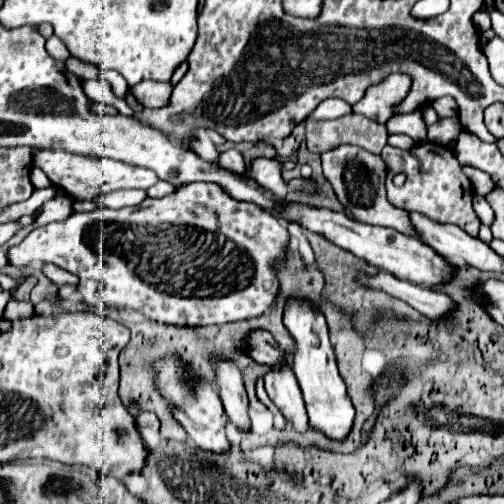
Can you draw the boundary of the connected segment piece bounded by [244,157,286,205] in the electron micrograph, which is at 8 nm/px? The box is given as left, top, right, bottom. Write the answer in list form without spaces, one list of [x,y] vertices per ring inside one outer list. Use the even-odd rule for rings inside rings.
[[[266,157],[252,159],[250,169],[244,175],[246,175],[246,179],[254,179],[260,187],[272,191],[276,205],[284,205],[286,191],[284,191],[284,181],[280,177],[280,163],[278,161],[272,161]]]

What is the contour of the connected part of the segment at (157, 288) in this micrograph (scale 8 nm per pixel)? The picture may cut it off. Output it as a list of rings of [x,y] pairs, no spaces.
[[[190,183],[182,189],[176,189],[172,195],[162,197],[162,199],[144,199],[140,205],[124,207],[124,209],[100,207],[100,209],[90,211],[90,213],[72,213],[66,221],[60,221],[60,223],[54,221],[54,223],[36,227],[34,231],[30,231],[24,237],[22,243],[10,247],[6,251],[6,257],[8,257],[8,263],[18,267],[18,269],[32,267],[32,265],[40,267],[42,263],[54,263],[54,265],[66,269],[68,273],[78,275],[78,279],[80,279],[78,291],[82,293],[84,303],[88,303],[90,307],[112,307],[112,309],[130,307],[130,309],[134,309],[134,311],[138,311],[144,317],[154,319],[154,321],[196,327],[196,325],[222,325],[222,323],[230,323],[230,321],[242,321],[242,319],[252,319],[252,317],[264,315],[272,307],[272,303],[274,303],[274,299],[278,297],[278,291],[280,291],[280,283],[276,279],[274,263],[288,253],[288,241],[290,241],[290,235],[278,223],[278,219],[272,213],[258,207],[256,203],[238,201],[238,199],[230,197],[224,191],[224,187],[220,187],[218,183]]]

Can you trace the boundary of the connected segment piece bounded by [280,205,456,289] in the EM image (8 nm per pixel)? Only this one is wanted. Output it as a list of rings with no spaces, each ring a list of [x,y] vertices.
[[[284,205],[280,207],[280,215],[288,221],[294,221],[302,227],[308,227],[310,231],[322,233],[326,239],[330,239],[334,245],[352,251],[354,255],[366,259],[376,269],[384,269],[398,279],[436,289],[440,285],[448,285],[454,279],[454,265],[446,261],[442,255],[438,255],[430,245],[420,243],[420,239],[412,239],[408,235],[400,235],[386,227],[374,227],[360,223],[346,213],[336,213],[330,209],[312,209],[306,205]]]

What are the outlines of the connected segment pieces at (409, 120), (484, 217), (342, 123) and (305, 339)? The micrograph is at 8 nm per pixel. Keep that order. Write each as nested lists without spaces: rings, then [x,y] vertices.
[[[414,111],[412,115],[394,115],[386,123],[390,134],[402,133],[418,141],[426,139],[426,125],[420,111]]]
[[[474,195],[472,200],[474,210],[483,224],[490,226],[494,220],[494,212],[485,197]]]
[[[350,113],[334,121],[308,121],[306,129],[308,149],[318,155],[340,145],[358,145],[374,155],[380,155],[388,139],[388,131],[382,123],[374,123],[358,113]]]
[[[288,301],[284,309],[284,325],[294,337],[294,373],[300,383],[310,427],[320,431],[332,441],[344,441],[354,425],[354,405],[346,397],[346,385],[342,377],[338,375],[336,367],[336,357],[334,349],[328,339],[328,327],[324,321],[324,315],[314,311],[308,303],[304,301]]]

